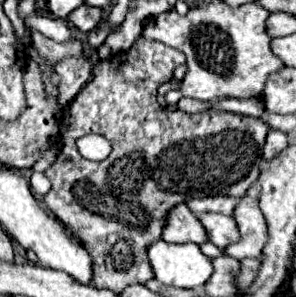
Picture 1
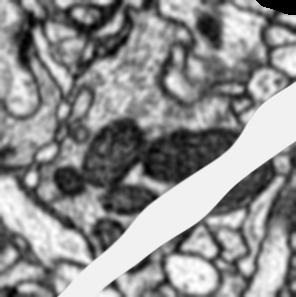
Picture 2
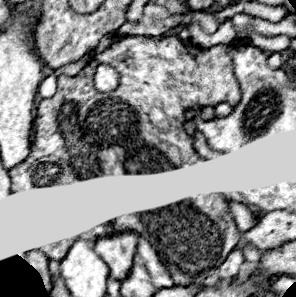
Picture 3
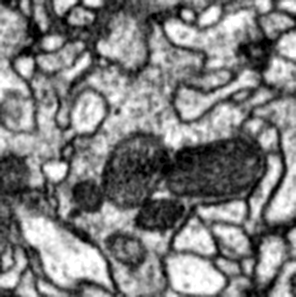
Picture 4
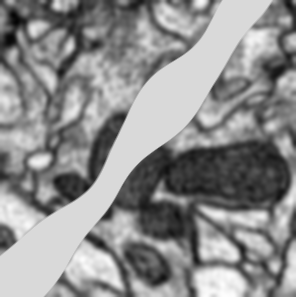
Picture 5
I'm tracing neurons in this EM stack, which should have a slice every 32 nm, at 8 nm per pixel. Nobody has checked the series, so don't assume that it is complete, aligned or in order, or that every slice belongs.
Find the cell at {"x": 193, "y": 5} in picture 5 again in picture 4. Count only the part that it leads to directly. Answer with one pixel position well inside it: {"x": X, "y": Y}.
{"x": 214, "y": 12}

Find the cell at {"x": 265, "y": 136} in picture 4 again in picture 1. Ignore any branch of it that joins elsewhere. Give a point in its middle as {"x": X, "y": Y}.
{"x": 276, "y": 142}

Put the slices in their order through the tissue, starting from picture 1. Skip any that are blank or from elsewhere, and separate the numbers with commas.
1, 3, 2, 5, 4

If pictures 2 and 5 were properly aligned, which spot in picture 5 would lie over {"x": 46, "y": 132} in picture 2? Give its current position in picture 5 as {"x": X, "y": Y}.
{"x": 33, "y": 139}

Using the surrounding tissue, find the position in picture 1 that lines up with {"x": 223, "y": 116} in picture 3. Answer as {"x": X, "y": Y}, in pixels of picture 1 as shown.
{"x": 187, "y": 75}

